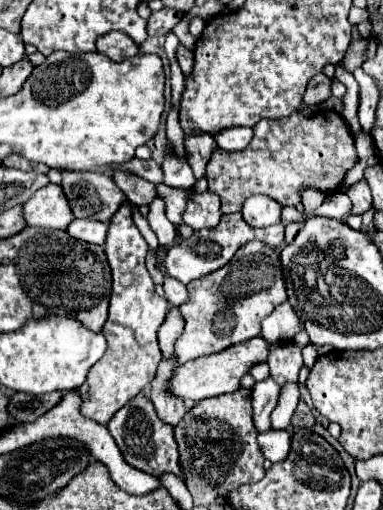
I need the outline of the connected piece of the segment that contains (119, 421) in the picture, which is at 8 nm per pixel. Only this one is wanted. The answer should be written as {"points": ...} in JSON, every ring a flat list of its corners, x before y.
{"points":[[140,392,122,410,118,410,118,414,108,422,108,430,110,430,112,438,116,440,124,460,130,466,134,466,142,472,148,472,152,476,160,476,164,472,182,476,182,470,178,466,178,446,174,442,172,426,158,418,154,404,150,402,150,398,146,394]]}

